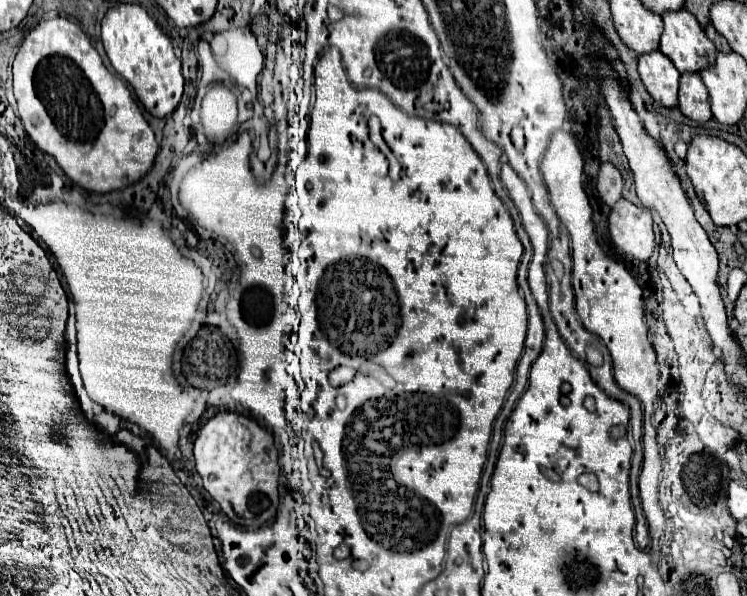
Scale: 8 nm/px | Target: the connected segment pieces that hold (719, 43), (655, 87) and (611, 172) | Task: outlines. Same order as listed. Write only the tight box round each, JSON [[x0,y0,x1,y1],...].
[[706,24,730,52],[638,50,680,106],[598,162,624,206]]

